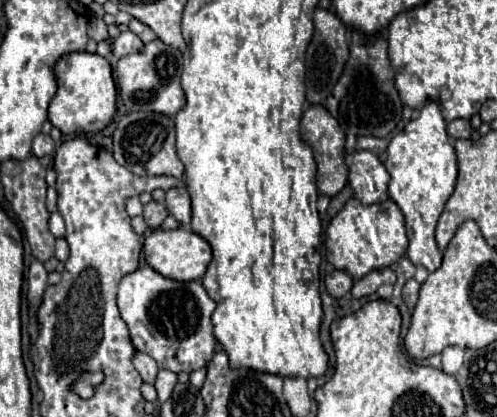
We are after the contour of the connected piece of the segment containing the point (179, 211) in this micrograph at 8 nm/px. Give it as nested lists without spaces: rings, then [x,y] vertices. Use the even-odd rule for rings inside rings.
[[[173,187],[167,191],[167,199],[165,199],[167,211],[179,221],[181,227],[189,227],[191,223],[191,199],[185,187]]]

